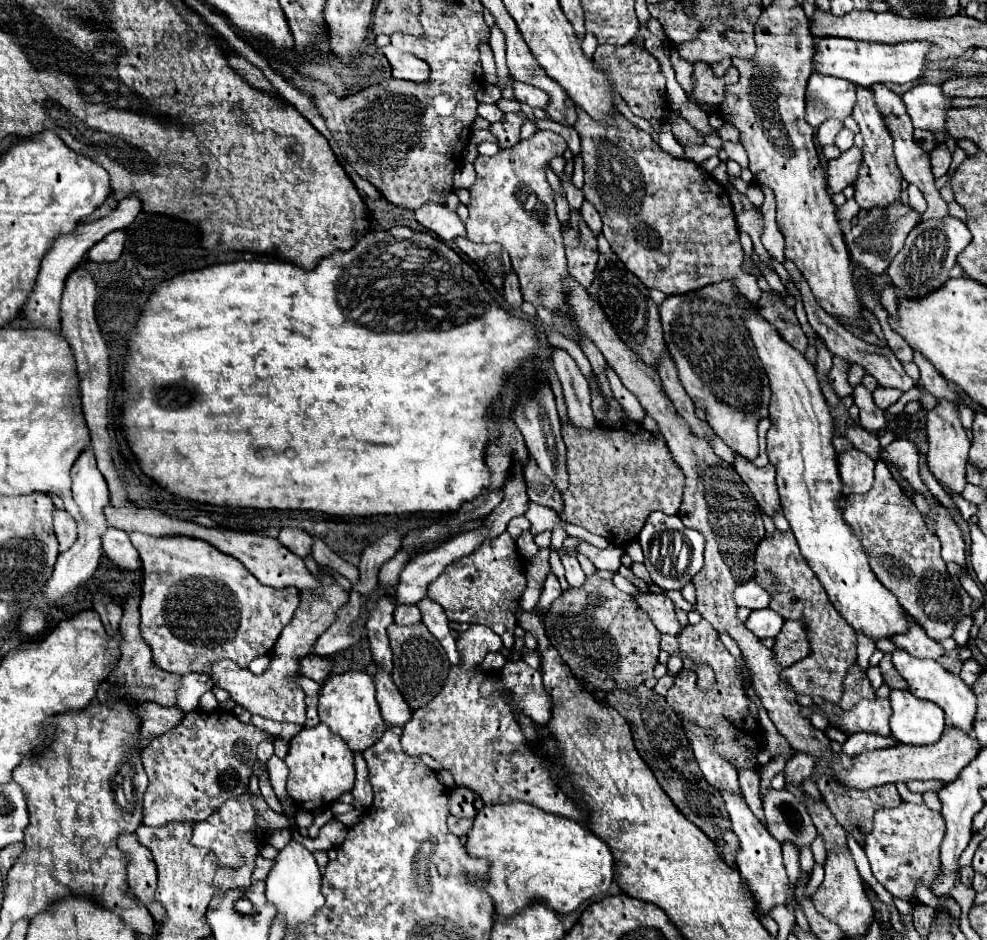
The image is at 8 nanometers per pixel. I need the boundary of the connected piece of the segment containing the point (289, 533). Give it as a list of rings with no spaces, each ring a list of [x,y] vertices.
[[[281,528],[277,540],[297,556],[311,554],[311,536],[299,528]]]

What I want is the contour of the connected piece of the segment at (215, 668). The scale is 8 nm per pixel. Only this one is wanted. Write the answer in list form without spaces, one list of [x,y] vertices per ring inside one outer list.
[[[339,584],[320,586],[313,590],[300,590],[301,606],[299,612],[295,612],[291,624],[287,624],[273,648],[271,664],[265,674],[255,676],[249,670],[239,668],[233,660],[217,660],[209,666],[209,676],[215,682],[215,686],[229,692],[229,696],[249,710],[251,714],[259,714],[263,718],[271,718],[277,722],[293,722],[303,726],[305,724],[305,692],[299,690],[295,684],[289,682],[289,678],[299,674],[299,658],[307,656],[311,652],[311,644],[335,622],[337,612],[349,602],[349,592],[341,588]]]

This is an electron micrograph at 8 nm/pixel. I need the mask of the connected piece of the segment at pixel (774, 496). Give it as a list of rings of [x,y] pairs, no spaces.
[[[739,456],[737,462],[733,464],[733,468],[739,472],[743,482],[749,486],[749,490],[753,492],[753,496],[759,502],[761,510],[767,516],[773,518],[781,510],[777,484],[775,484],[775,466],[767,464],[763,468],[755,468],[749,460]]]

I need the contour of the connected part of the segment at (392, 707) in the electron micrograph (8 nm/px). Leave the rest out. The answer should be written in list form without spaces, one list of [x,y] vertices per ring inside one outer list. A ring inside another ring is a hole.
[[[377,670],[375,672],[375,684],[377,684],[377,700],[381,706],[383,720],[387,722],[389,728],[393,728],[393,726],[403,728],[411,720],[413,710],[403,700],[401,692],[395,688],[395,684],[387,672]]]

